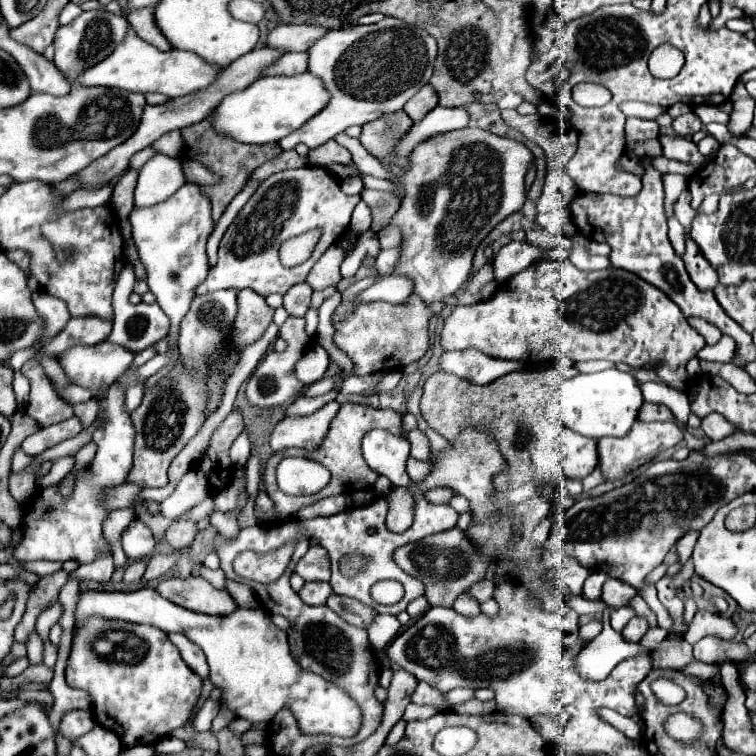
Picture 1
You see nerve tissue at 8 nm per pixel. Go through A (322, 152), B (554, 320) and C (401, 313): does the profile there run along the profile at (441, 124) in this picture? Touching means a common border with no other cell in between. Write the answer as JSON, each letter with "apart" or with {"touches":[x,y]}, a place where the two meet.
{"A":"apart","B":"apart","C":"apart"}

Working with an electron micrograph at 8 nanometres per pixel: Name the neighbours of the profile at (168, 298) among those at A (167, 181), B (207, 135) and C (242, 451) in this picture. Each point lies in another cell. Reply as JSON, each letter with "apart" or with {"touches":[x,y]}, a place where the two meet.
{"A":{"touches":[162,200]},"B":{"touches":[210,202]},"C":"apart"}

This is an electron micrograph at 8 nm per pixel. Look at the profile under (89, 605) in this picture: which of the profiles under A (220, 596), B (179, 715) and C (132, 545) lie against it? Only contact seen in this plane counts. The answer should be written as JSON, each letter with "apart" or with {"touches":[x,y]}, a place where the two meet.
{"A":{"touches":[192,610]},"B":{"touches":[124,620]},"C":"apart"}

